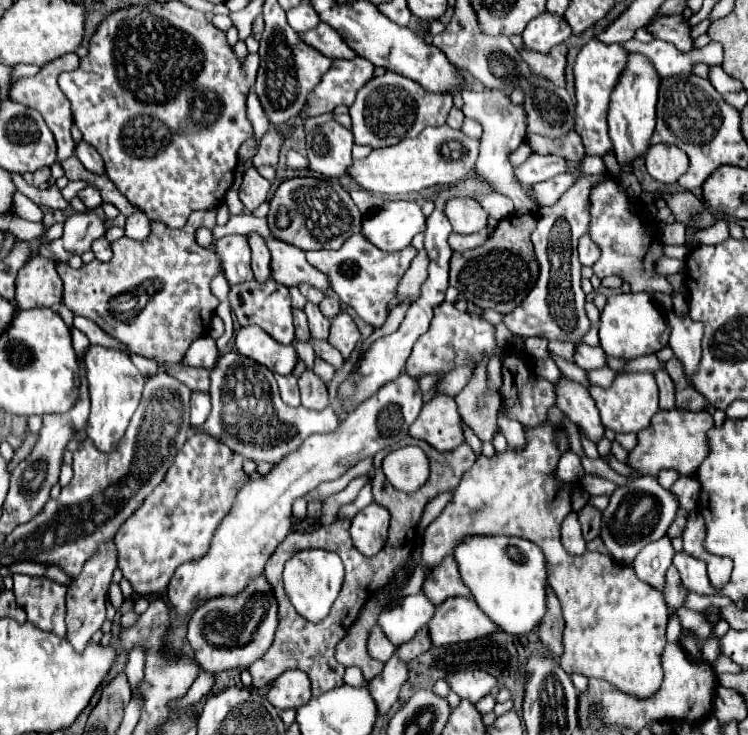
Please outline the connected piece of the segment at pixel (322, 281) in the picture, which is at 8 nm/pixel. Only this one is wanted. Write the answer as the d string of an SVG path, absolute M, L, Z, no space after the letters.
M275 237L265 239L269 251L271 251L271 271L273 279L287 287L297 287L301 283L311 283L313 287L321 289L323 293L329 293L329 277L325 273L317 271L309 261L305 259L305 251L279 241Z

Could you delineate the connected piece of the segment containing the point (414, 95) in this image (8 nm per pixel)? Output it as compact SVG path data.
M387 71L381 77L373 77L359 89L355 103L351 105L353 137L357 145L369 145L373 149L391 147L407 137L419 137L427 125L443 125L453 107L451 93L429 93L417 81Z

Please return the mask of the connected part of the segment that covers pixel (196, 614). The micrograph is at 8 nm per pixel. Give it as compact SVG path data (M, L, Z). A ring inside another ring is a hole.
M263 575L255 577L237 597L217 597L197 607L189 619L187 639L195 651L195 659L209 673L235 667L249 667L273 643L277 629L277 601Z

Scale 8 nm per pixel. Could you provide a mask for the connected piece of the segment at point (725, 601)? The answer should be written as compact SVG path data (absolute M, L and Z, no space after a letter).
M688 593L685 604L688 609L703 612L703 609L709 607L709 605L727 607L727 605L731 605L731 601L729 601L729 597L717 597L717 595L715 597L703 597L703 595L697 595L697 593Z

